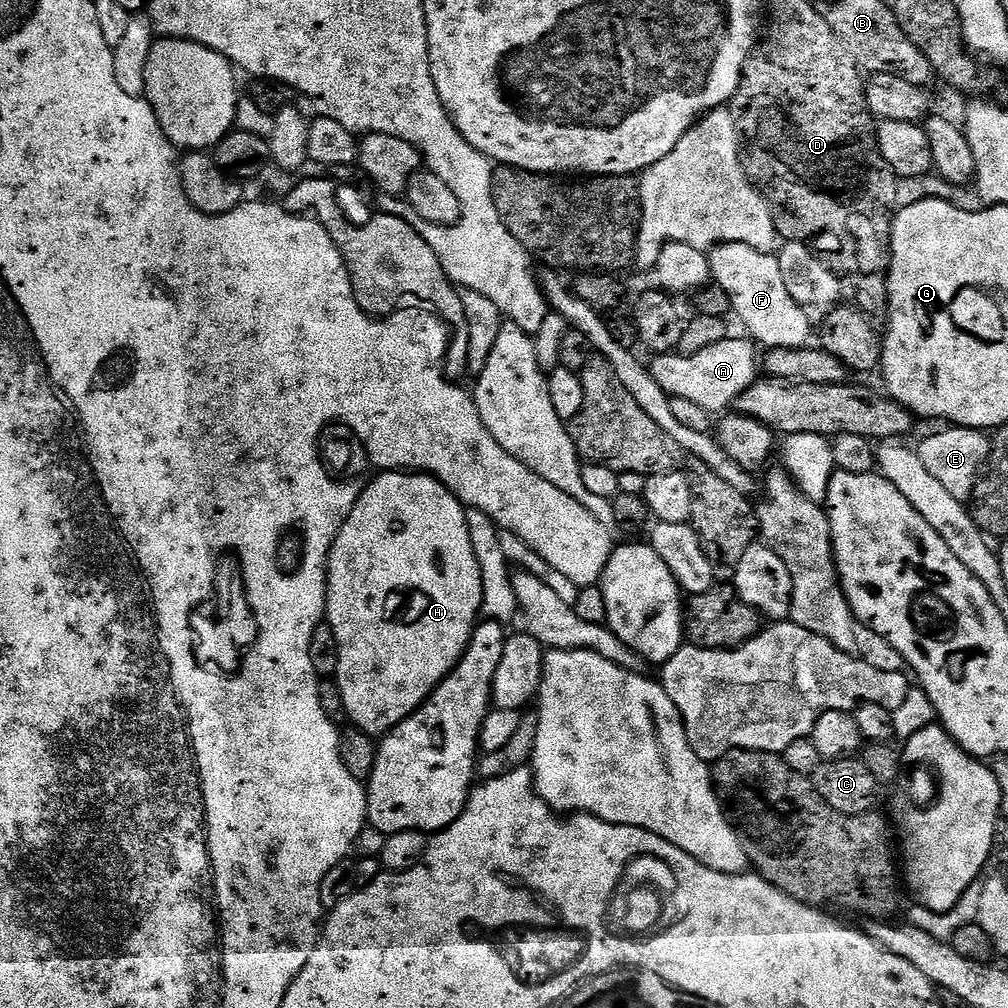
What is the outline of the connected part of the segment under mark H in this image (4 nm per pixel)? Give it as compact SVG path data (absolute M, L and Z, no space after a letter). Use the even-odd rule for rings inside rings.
M411 470L381 471L377 476L377 480L363 485L360 497L356 499L352 512L344 517L344 524L328 555L326 624L332 627L332 636L336 639L336 684L340 687L340 700L352 719L349 721L366 735L383 738L408 716L413 716L464 657L472 632L482 616L482 570L474 554L465 505L460 503L459 498L447 486L431 474Z

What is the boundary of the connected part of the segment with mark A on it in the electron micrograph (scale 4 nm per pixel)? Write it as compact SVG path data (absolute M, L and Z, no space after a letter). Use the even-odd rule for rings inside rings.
M729 338L718 342L718 346L706 346L706 350L698 350L698 354L690 354L689 356L679 354L657 355L656 361L651 361L650 371L658 382L658 386L662 386L662 390L666 390L668 396L686 398L687 401L702 406L703 410L711 414L723 413L725 410L731 409L740 395L758 379L758 372L756 372L757 345L751 339L743 339Z

